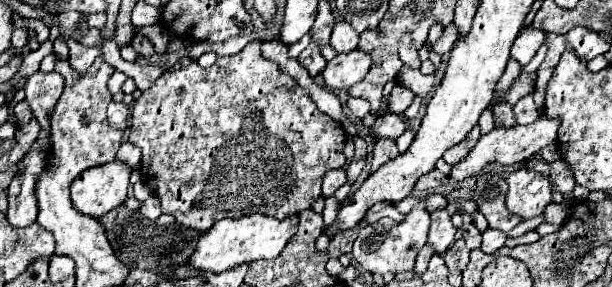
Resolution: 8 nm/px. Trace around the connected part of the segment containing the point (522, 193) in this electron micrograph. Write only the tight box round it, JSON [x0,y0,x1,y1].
[507,168,551,218]

